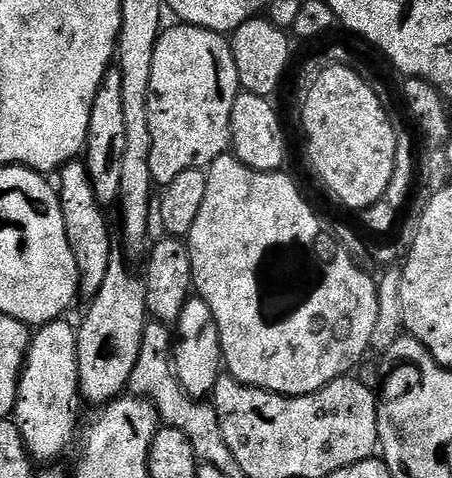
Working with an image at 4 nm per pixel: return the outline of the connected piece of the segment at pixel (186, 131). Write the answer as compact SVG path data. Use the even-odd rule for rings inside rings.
M175 24L161 33L154 48L154 72L150 74L150 172L152 181L163 188L171 184L174 176L190 168L207 168L218 155L232 144L232 109L234 100L242 93L236 61L232 55L231 41L223 33L203 30L200 26Z

